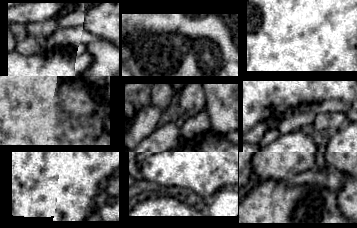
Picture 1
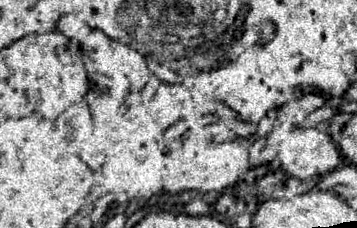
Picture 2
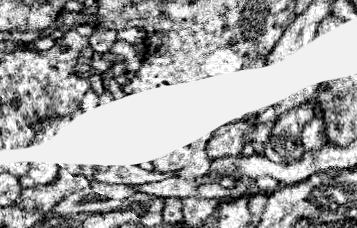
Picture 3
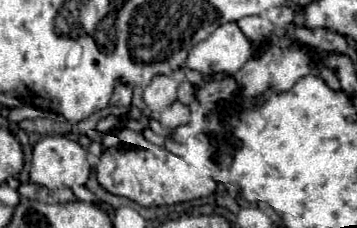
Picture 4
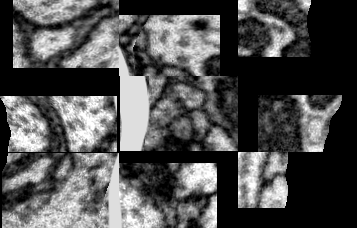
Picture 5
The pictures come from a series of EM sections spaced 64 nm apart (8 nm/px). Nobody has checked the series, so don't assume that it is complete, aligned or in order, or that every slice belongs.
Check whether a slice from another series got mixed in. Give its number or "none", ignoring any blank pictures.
3

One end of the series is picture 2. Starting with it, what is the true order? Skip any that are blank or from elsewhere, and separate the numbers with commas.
2, 4, 5, 1

